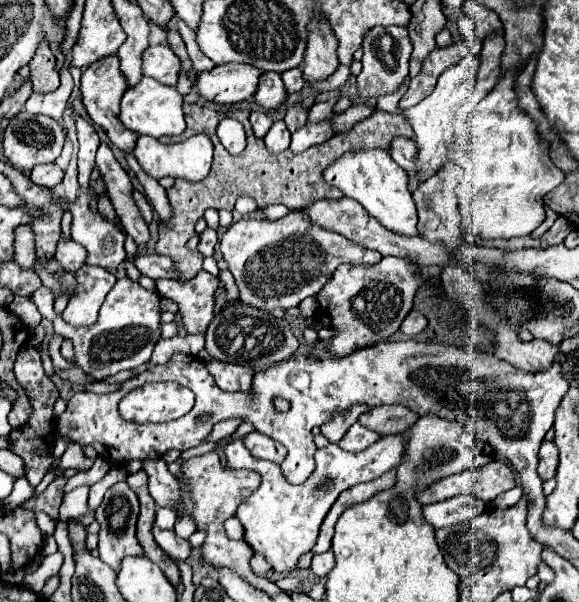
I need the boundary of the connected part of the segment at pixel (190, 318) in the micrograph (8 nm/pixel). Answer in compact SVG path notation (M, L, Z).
M200 270L192 280L156 280L156 290L180 306L180 322L188 334L204 332L214 316L218 278Z

